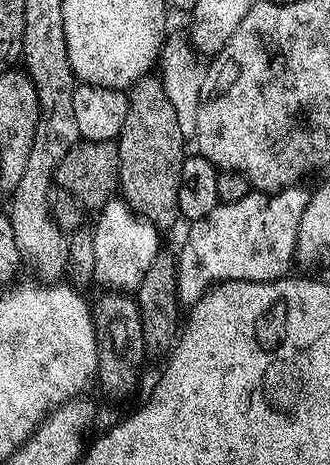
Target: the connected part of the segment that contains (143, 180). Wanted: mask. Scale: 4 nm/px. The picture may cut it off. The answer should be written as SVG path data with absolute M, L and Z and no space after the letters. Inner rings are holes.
M158 75L142 76L127 92L129 114L121 126L119 145L118 191L135 212L150 220L156 228L166 230L180 219L179 187L181 166L185 159L182 123L169 102L166 88Z

